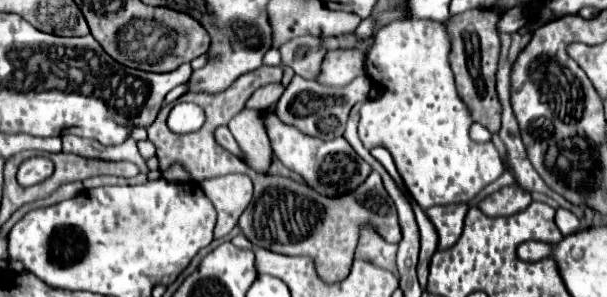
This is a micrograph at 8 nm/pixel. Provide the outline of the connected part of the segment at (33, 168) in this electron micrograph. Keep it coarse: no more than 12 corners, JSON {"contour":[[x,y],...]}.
{"contour":[[30,158],[20,166],[16,177],[22,187],[47,179],[52,170],[48,158]]}

